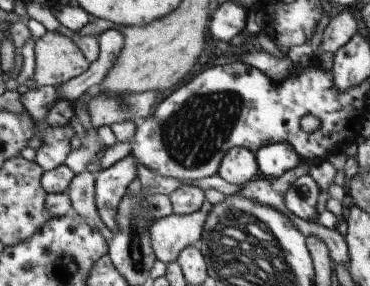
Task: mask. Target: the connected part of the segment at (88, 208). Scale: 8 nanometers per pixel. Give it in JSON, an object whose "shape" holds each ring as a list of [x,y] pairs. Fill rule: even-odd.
{"shape":[[[87,169],[83,173],[75,174],[68,183],[65,193],[70,199],[72,212],[84,217],[86,224],[98,230],[108,244],[112,232],[102,223],[94,207],[95,173],[96,171],[92,173]]]}

